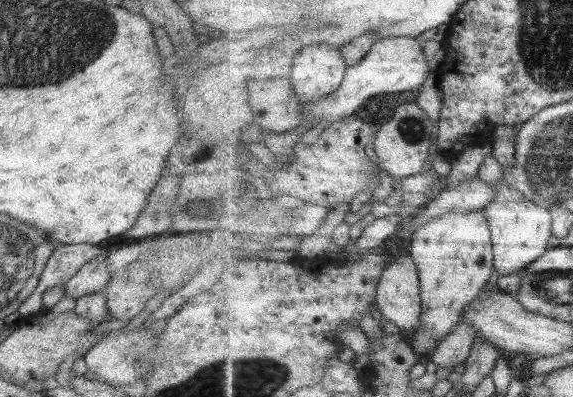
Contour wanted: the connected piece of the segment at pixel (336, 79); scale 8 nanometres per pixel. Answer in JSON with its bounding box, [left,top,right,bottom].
[292,42,349,104]

